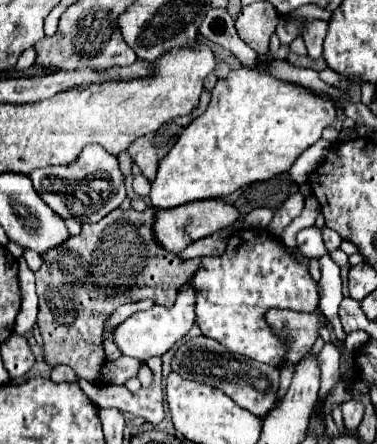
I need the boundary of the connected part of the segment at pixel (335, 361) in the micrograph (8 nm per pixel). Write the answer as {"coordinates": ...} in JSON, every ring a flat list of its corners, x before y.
{"coordinates":[[325,342,323,350,319,352,319,362,321,362,321,390,319,390,319,402,325,400,329,390,335,386,339,380,339,352,333,342]]}

